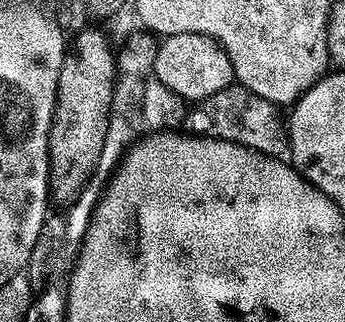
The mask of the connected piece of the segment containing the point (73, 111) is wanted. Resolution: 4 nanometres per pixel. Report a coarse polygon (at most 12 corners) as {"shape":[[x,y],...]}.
{"shape":[[81,27],[59,71],[49,191],[89,182],[111,115],[114,46]]}

